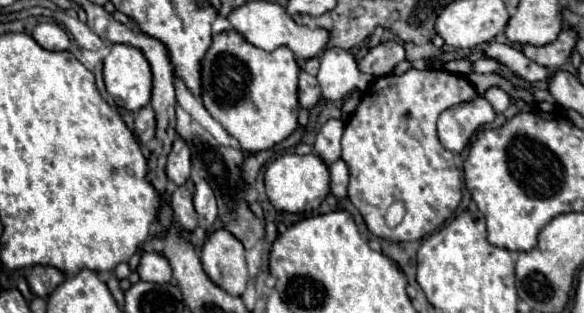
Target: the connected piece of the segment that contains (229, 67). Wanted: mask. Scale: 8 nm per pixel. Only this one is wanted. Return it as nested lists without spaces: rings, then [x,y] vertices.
[[[224,31],[212,37],[212,45],[202,59],[202,103],[206,111],[240,143],[244,153],[258,153],[264,149],[274,147],[276,143],[284,141],[296,127],[298,127],[298,73],[300,67],[286,47],[278,47],[274,51],[258,49],[248,41],[242,41],[238,33]]]

